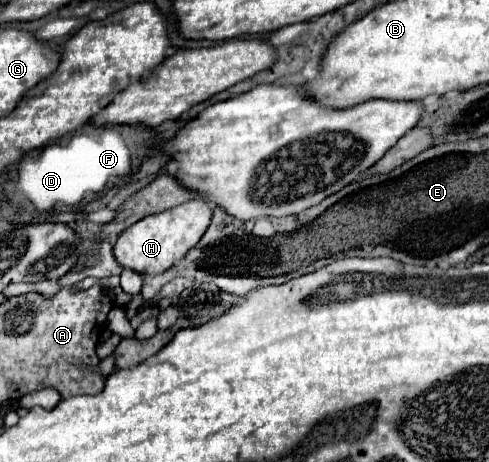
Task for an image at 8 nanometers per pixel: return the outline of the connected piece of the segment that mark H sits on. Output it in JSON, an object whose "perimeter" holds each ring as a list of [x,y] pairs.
{"perimeter":[[[200,198],[164,210],[160,214],[150,214],[140,222],[136,222],[134,226],[126,228],[118,236],[114,244],[114,256],[118,264],[124,268],[136,270],[140,274],[160,274],[170,266],[174,266],[178,260],[182,260],[186,252],[198,244],[198,240],[210,226],[210,220],[212,220],[212,208]]]}

